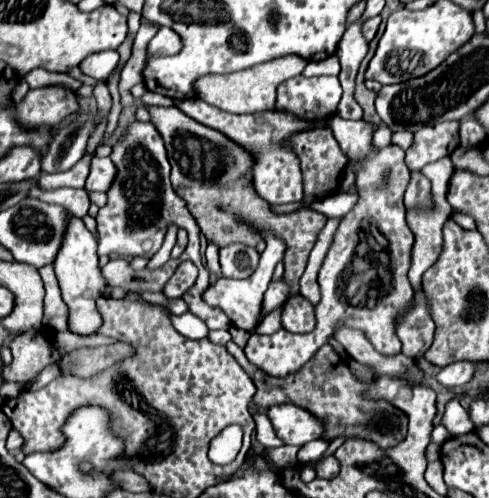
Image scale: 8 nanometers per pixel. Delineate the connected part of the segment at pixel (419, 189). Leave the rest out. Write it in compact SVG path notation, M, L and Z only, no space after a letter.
M410 172L410 182L408 182L408 190L404 194L404 204L406 208L430 208L432 200L430 200L430 180L422 174L422 172Z

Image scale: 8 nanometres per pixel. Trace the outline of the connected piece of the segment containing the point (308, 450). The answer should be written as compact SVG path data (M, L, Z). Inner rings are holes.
M314 440L312 442L308 442L298 451L297 459L301 463L317 461L328 448L328 445L329 444L323 440Z

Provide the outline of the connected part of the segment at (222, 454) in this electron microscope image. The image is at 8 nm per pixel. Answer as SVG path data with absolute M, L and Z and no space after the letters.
M230 424L212 439L208 458L218 465L230 464L236 458L240 446L242 446L242 428L238 424Z

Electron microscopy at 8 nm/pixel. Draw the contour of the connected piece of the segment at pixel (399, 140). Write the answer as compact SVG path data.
M396 132L396 134L392 134L392 144L394 146L398 146L398 148L402 148L402 150L406 150L406 148L410 148L410 144L412 144L412 132Z

